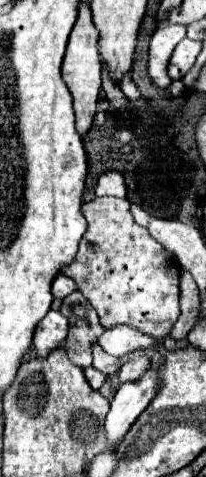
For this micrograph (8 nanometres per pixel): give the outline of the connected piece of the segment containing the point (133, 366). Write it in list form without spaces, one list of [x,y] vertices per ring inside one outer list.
[[[145,356],[131,358],[121,366],[119,380],[121,382],[137,382],[139,378],[143,378],[143,374],[145,374],[145,370],[149,370],[149,366],[151,366],[151,360]]]

